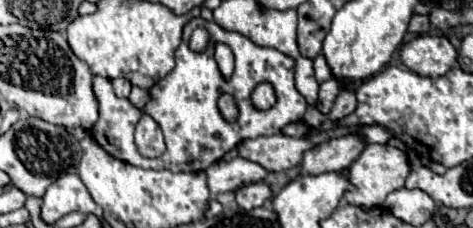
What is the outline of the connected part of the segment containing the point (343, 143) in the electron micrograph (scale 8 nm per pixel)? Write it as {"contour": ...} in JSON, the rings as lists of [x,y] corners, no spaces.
{"contour":[[[346,135],[340,139],[330,139],[322,145],[308,149],[302,157],[302,171],[308,175],[320,173],[340,173],[350,167],[350,163],[362,153],[364,141],[354,135]]]}

